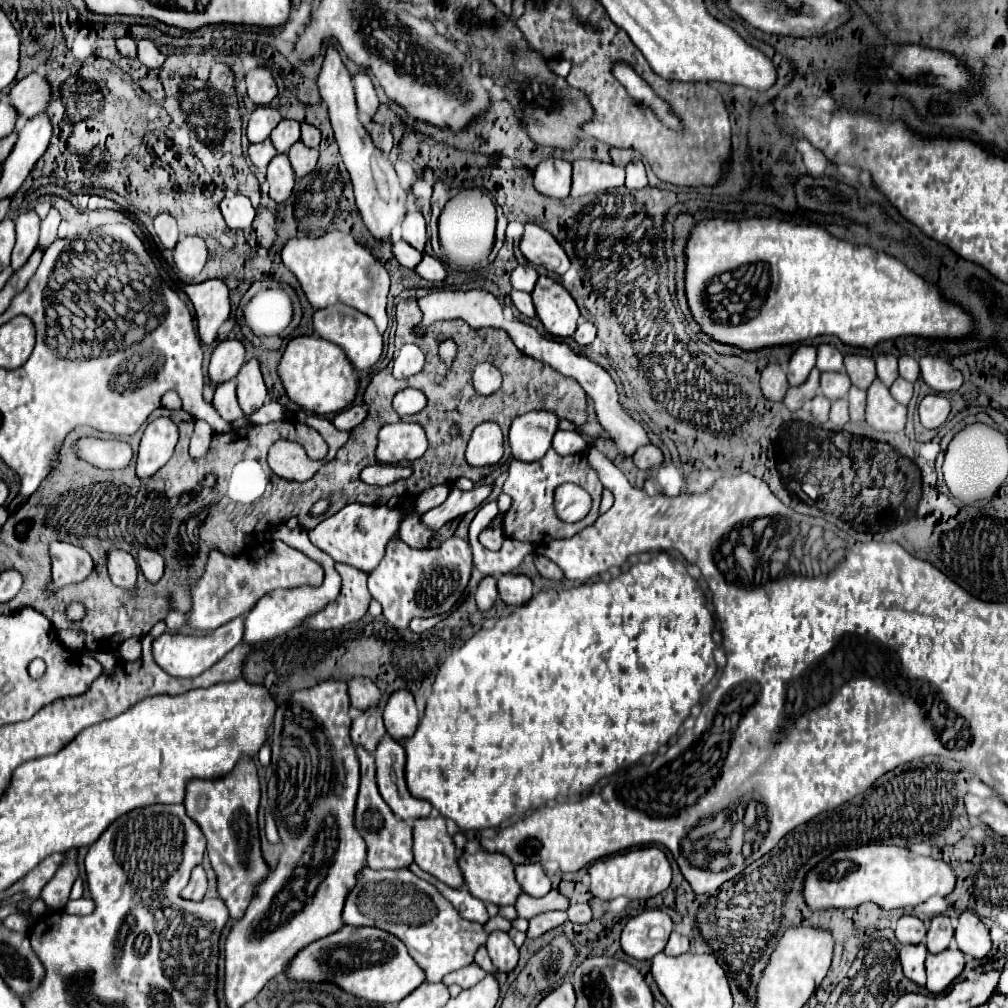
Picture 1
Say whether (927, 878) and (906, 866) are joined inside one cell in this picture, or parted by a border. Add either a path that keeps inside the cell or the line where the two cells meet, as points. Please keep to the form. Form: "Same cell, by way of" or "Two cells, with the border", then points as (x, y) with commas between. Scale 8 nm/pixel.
Same cell, by way of (916, 874)

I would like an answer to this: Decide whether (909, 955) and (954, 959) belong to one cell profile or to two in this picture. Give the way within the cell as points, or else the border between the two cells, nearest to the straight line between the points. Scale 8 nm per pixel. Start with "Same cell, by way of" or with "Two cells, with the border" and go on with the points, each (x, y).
Two cells, with the border (926, 987), (927, 974), (925, 969), (925, 961), (929, 953)

